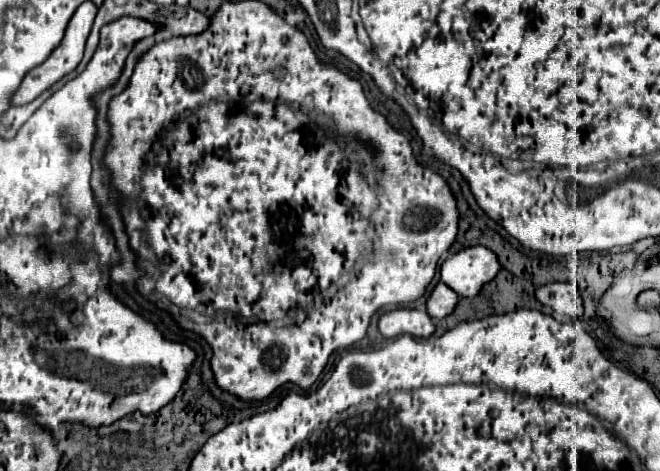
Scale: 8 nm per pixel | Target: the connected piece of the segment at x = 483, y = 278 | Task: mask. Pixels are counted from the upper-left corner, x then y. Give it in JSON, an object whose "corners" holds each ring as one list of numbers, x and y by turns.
{"corners":[[472,246,448,258,440,268,440,278,462,298,474,298,498,272,500,262,496,254,484,246]]}

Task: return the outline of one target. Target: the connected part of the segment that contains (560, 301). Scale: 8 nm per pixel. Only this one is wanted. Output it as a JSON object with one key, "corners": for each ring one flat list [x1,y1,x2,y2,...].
{"corners":[[554,282,554,284,540,286,536,290,536,298,544,306,550,306,552,310,558,310,558,312,562,310,570,318,580,318,582,312,584,312,582,302,576,296,574,282]]}

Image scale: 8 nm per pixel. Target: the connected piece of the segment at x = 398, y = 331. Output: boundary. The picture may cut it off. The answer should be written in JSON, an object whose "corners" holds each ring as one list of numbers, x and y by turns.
{"corners":[[408,308,384,314,378,320,378,328,386,338,396,338,402,334,410,334,416,338,430,338,436,332,432,318,424,310,408,310]]}

